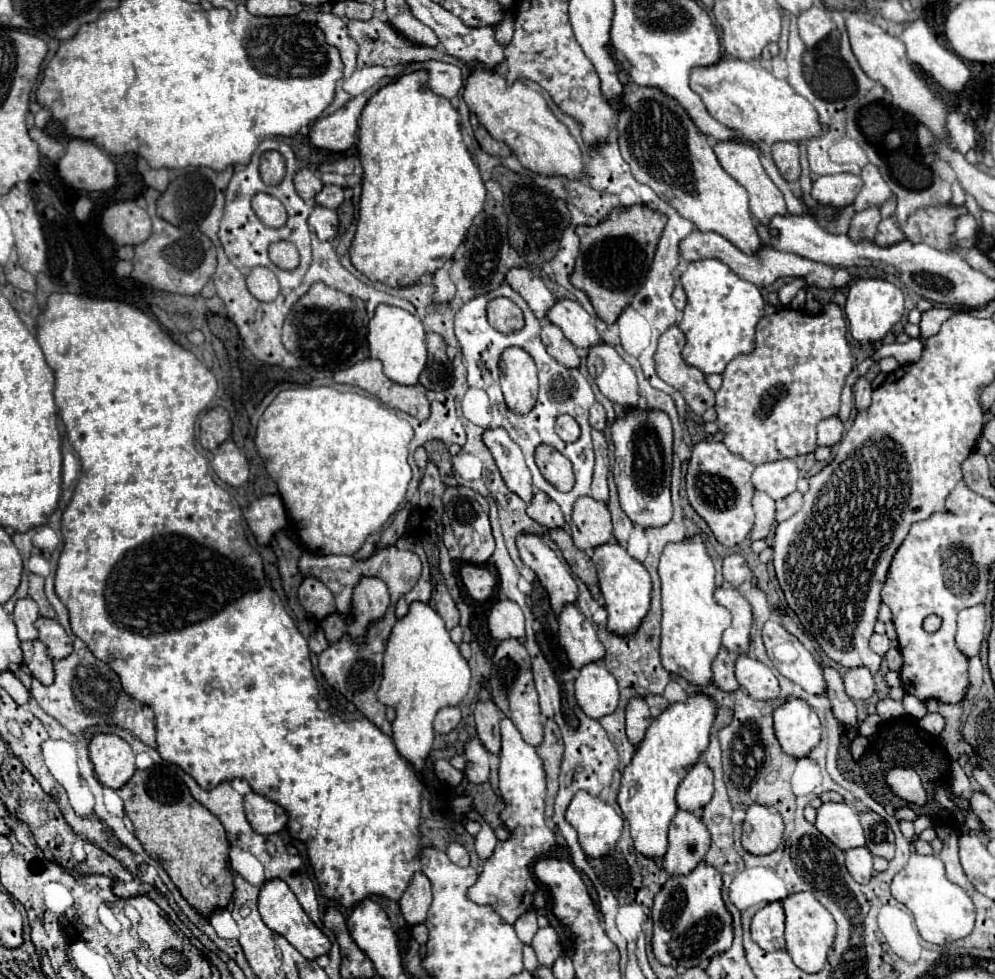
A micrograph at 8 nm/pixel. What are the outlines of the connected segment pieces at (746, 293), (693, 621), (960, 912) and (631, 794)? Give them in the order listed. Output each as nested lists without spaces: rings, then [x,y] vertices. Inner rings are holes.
[[[712,258],[688,262],[686,272],[680,278],[688,296],[684,316],[678,322],[686,336],[682,358],[686,364],[708,374],[722,374],[730,360],[738,354],[750,354],[756,346],[756,324],[764,316],[764,298],[760,288],[752,282],[738,278],[730,266]]]
[[[702,534],[684,538],[682,542],[668,542],[658,574],[662,580],[662,666],[690,684],[706,686],[712,682],[712,660],[720,650],[722,632],[730,626],[732,618],[712,596],[716,590],[716,570]]]
[[[912,854],[908,864],[894,876],[890,890],[898,902],[902,902],[912,910],[920,936],[926,942],[944,946],[946,942],[954,942],[968,936],[974,928],[974,918],[976,918],[974,902],[966,890],[952,884],[944,876],[944,866],[938,856]]]
[[[696,692],[686,702],[670,704],[646,730],[632,762],[622,772],[622,786],[618,804],[630,824],[634,846],[648,858],[662,858],[666,854],[668,826],[678,812],[676,790],[686,772],[698,762],[702,750],[710,744],[710,728],[714,724],[718,704],[712,696]]]

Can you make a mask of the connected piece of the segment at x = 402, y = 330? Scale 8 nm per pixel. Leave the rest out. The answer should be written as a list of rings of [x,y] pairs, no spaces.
[[[380,304],[374,318],[368,322],[368,346],[370,356],[382,360],[384,374],[396,384],[418,384],[418,376],[426,364],[426,344],[424,344],[422,320],[408,310]]]

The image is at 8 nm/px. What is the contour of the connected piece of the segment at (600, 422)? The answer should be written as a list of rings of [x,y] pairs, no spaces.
[[[592,404],[590,408],[590,426],[596,430],[604,430],[606,428],[606,410],[602,404]]]

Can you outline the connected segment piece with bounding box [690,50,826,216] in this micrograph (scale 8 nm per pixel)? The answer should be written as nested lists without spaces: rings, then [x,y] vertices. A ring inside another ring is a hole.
[[[725,50],[724,53],[722,51],[722,62],[692,70],[690,86],[694,92],[700,94],[708,112],[718,122],[736,130],[740,136],[756,144],[756,148],[760,150],[760,160],[764,170],[768,172],[772,182],[782,190],[786,198],[788,212],[794,216],[806,214],[802,200],[792,192],[790,184],[778,174],[778,168],[770,156],[770,148],[774,142],[780,142],[780,140],[800,142],[800,140],[818,138],[818,134],[822,134],[826,126],[818,120],[818,112],[814,110],[814,106],[804,96],[796,94],[786,80],[776,78],[772,72],[768,72],[766,68],[754,62],[736,60],[730,54],[726,54]]]

